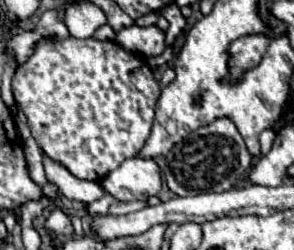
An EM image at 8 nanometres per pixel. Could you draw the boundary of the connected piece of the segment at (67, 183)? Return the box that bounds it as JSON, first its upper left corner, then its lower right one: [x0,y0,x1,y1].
[43,156,105,204]

